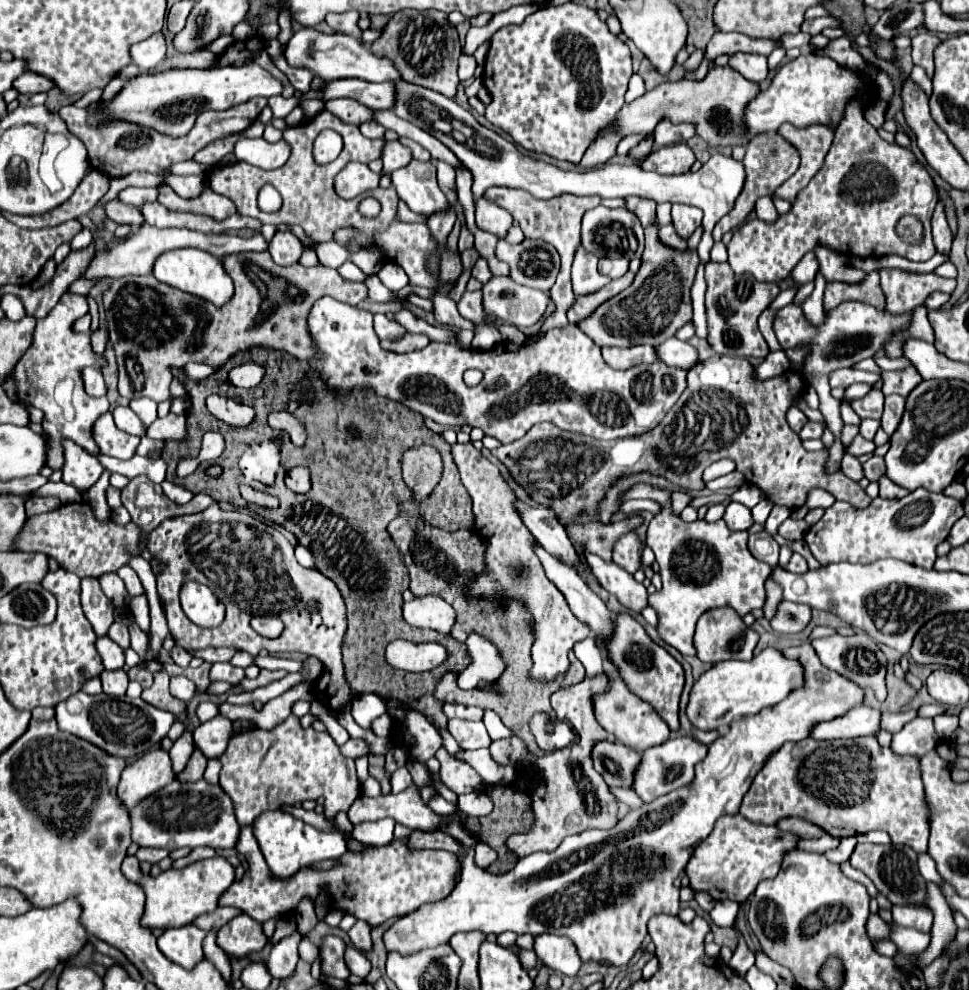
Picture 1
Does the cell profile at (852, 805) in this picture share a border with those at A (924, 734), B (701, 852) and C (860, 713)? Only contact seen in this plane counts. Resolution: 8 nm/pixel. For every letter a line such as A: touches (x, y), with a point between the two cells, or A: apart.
A: touches (903, 756)
B: touches (755, 822)
C: touches (841, 738)

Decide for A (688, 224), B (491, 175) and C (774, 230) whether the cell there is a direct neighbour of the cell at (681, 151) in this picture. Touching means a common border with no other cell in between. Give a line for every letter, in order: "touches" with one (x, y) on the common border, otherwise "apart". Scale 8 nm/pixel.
A: apart
B: touches (662, 173)
C: apart

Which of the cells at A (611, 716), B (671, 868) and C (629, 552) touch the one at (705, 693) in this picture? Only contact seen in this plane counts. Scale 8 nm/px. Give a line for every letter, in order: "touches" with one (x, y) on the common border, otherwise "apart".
A: apart
B: touches (777, 701)
C: apart

